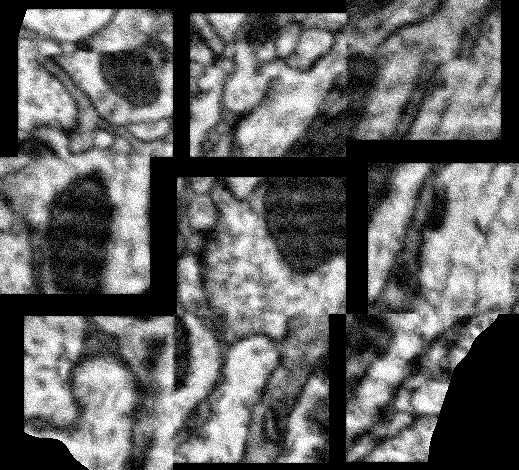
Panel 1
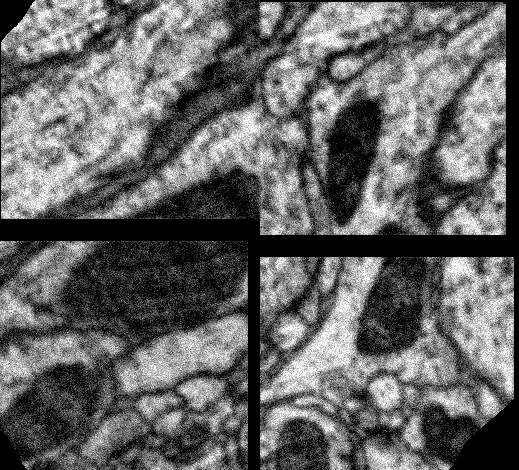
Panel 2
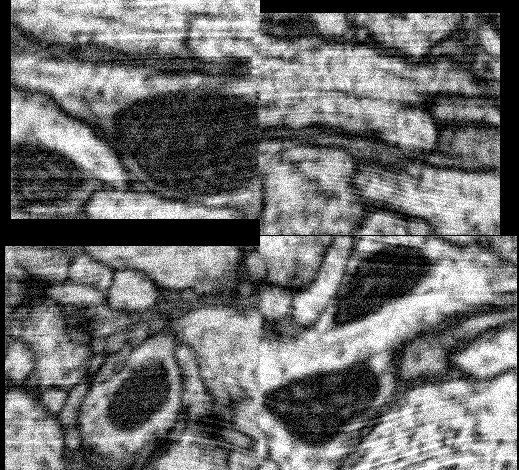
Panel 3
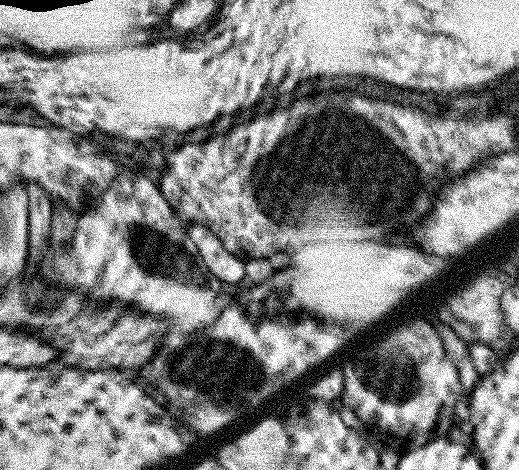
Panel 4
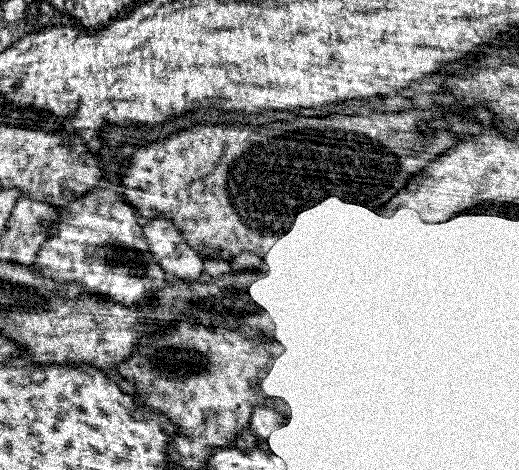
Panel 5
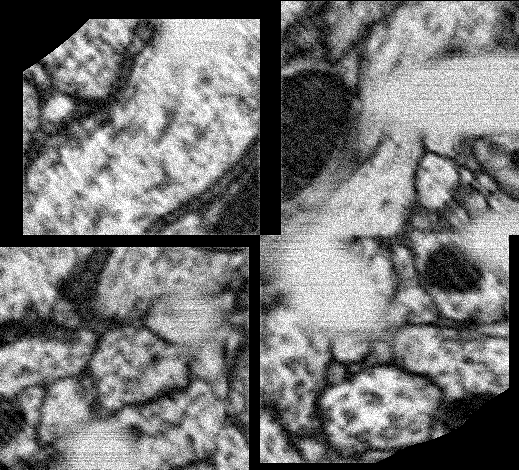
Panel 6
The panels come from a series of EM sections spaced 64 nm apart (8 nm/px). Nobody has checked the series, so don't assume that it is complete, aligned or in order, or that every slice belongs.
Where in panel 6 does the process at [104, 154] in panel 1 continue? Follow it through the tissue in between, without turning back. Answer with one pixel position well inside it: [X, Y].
[349, 348]

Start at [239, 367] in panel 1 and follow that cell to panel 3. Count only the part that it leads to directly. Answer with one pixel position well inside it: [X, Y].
[487, 210]

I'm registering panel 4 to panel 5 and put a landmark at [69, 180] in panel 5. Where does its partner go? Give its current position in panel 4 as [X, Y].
[79, 175]

